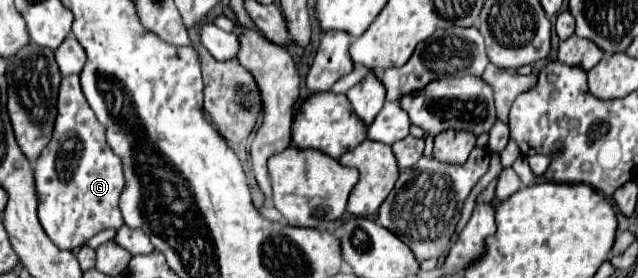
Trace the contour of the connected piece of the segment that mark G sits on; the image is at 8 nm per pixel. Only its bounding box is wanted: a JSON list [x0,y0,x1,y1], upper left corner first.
[34,75,126,249]

